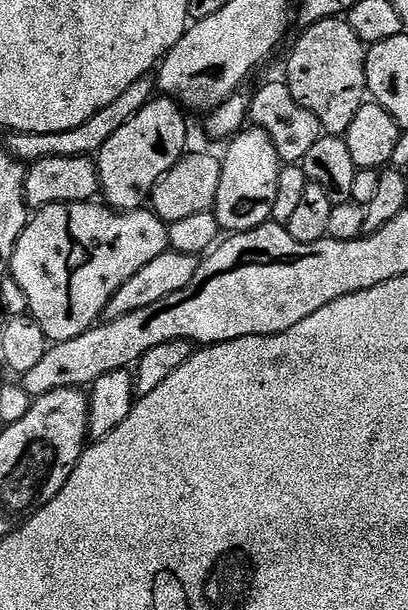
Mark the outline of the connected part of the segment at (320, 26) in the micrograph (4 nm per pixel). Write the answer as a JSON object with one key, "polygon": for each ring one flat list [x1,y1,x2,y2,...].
{"polygon":[[343,18,309,24,302,31,287,60,285,83,293,98,297,98,297,102,301,102,301,106,305,106,305,110,311,111,317,117,317,122,321,122,326,135,346,137,357,110,361,110,369,96,368,45,353,34,353,26]]}

